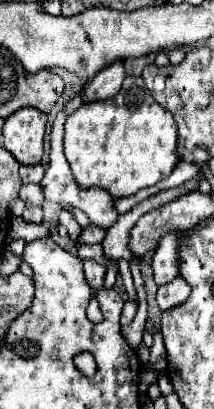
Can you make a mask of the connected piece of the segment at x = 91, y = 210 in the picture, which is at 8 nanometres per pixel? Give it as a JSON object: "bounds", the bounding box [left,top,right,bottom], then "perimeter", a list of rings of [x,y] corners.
{"bounds":[39,109,119,229],"perimeter":[[[61,109],[53,121],[53,129],[50,135],[49,169],[47,169],[45,177],[43,177],[41,183],[39,183],[39,185],[41,185],[41,191],[43,191],[43,195],[45,195],[47,201],[55,201],[55,203],[61,203],[61,205],[71,205],[71,207],[75,207],[75,209],[81,209],[81,211],[91,219],[91,223],[107,229],[107,227],[109,227],[113,221],[117,221],[117,217],[119,217],[119,211],[115,209],[117,197],[113,197],[109,191],[103,191],[103,189],[99,189],[99,187],[89,187],[89,189],[79,187],[79,183],[75,181],[75,177],[73,177],[73,173],[71,173],[71,169],[69,169],[69,163],[67,163],[63,152],[64,125],[67,120],[67,115],[63,112],[63,109]]]}

